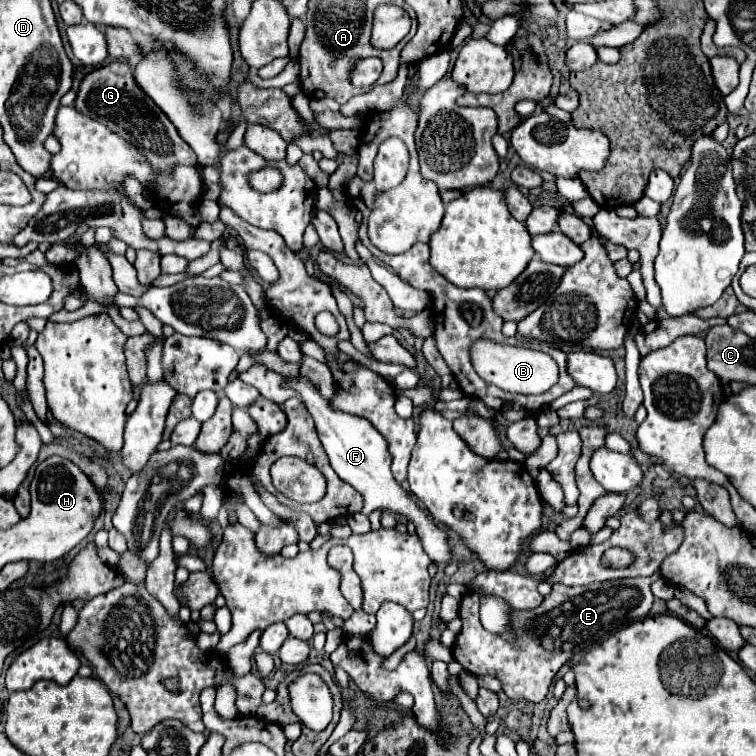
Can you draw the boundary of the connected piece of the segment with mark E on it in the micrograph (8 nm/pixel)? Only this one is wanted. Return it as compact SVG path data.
M656 572L652 578L622 578L608 582L594 582L590 586L564 586L552 582L552 592L544 596L542 604L532 610L510 610L510 630L516 634L514 642L486 632L480 622L480 596L476 592L464 594L460 602L462 630L456 636L452 648L454 658L474 676L494 676L502 682L502 690L512 700L540 702L548 694L556 672L576 654L580 648L596 644L606 634L614 634L648 616L652 608L650 584L660 578Z

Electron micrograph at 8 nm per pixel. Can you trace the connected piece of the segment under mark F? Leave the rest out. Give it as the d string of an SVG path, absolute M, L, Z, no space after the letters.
M302 376L290 378L288 386L294 388L302 396L308 412L312 414L320 442L324 444L324 450L326 450L336 474L364 496L362 512L370 514L376 508L388 508L388 510L404 514L410 522L414 522L416 532L422 538L422 546L424 546L426 554L432 558L432 562L436 562L436 564L448 562L450 560L450 546L446 542L446 534L442 530L438 530L438 526L434 522L430 522L426 518L426 514L408 498L406 490L394 480L394 476L390 472L390 454L386 450L386 442L376 432L376 428L366 418L344 414L344 412L334 412L328 406L328 400L322 398L316 392L316 388Z

